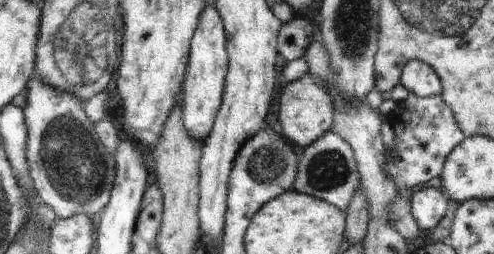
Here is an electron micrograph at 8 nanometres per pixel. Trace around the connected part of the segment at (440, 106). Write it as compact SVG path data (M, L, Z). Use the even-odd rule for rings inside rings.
M410 93L406 99L396 102L394 109L383 118L394 131L395 144L394 151L386 148L384 169L394 179L398 191L411 190L412 187L424 185L430 179L440 177L446 157L466 139L466 135L458 127L453 111L441 95L418 97Z

